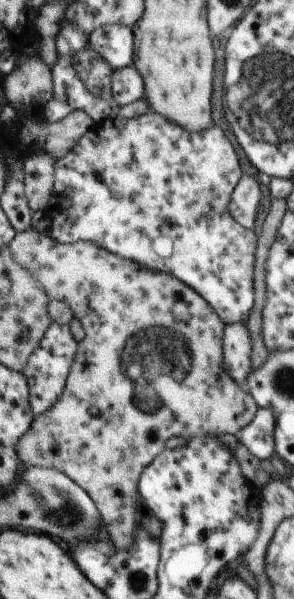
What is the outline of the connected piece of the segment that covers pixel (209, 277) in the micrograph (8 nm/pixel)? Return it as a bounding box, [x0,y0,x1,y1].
[45,113,258,325]

